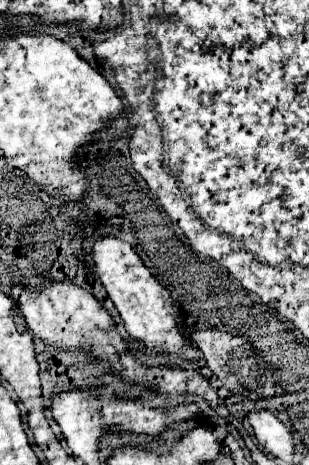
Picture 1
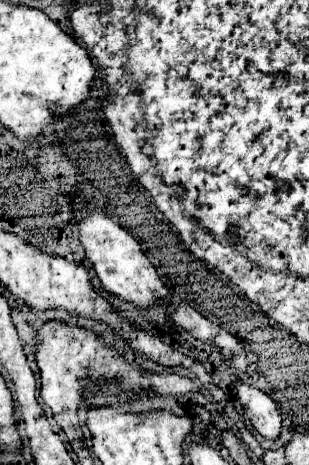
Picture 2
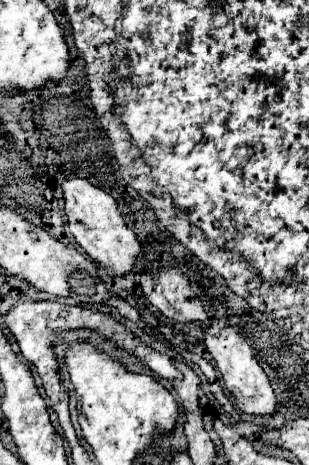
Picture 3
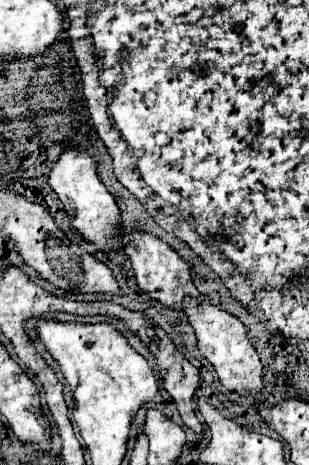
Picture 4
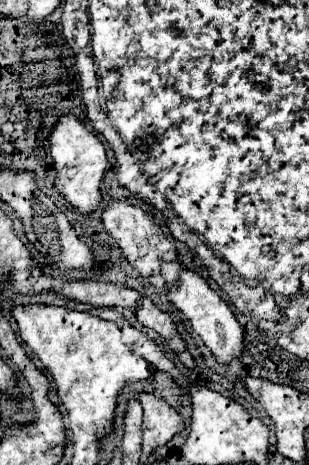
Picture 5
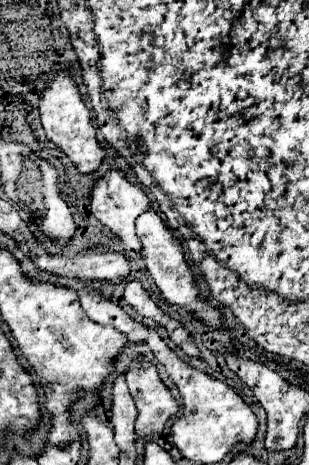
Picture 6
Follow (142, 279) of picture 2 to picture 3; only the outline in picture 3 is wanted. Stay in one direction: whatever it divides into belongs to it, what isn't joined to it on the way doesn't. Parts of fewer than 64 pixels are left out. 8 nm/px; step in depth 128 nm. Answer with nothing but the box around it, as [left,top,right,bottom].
[60,178,142,276]

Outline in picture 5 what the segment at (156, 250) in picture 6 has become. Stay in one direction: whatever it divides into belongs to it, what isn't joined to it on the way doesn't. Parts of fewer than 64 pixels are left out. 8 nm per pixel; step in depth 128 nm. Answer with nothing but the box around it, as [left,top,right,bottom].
[160,260,244,364]

